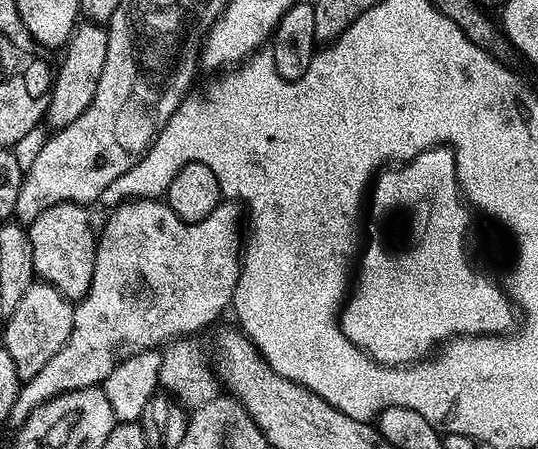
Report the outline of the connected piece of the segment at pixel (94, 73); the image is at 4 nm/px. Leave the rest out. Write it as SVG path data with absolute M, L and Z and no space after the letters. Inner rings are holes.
M84 21L73 31L63 52L64 60L61 61L60 68L55 68L52 94L48 97L46 123L49 123L52 129L59 129L78 121L78 117L86 113L90 101L94 101L94 93L98 93L98 80L101 79L102 69L106 65L107 44L107 26Z

